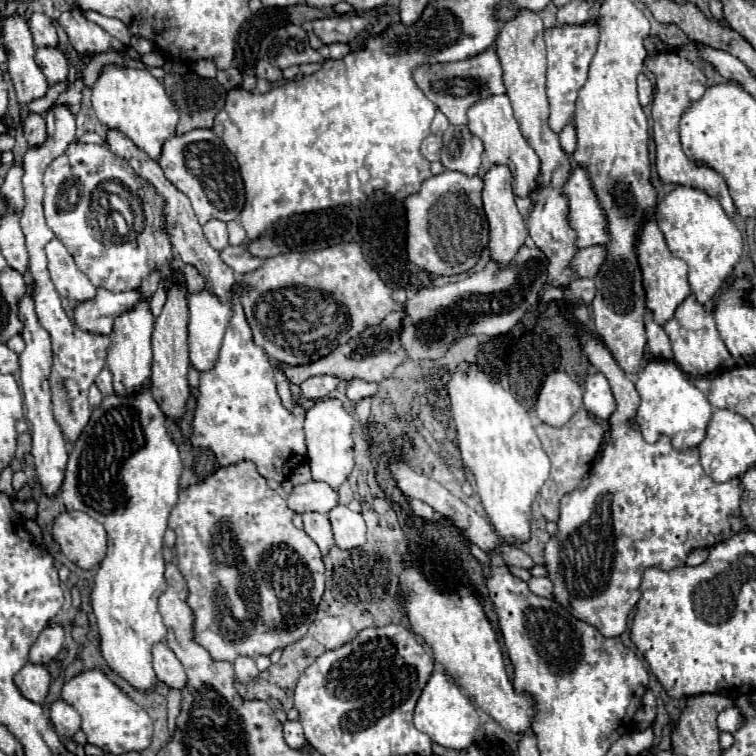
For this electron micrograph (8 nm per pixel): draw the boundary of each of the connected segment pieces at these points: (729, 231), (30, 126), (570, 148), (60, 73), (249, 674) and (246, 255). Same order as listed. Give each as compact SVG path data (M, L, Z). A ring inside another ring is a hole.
M676 186L656 208L656 224L660 226L670 252L688 264L690 290L700 304L710 302L722 288L742 256L742 234L732 218L726 216L718 200L690 186Z
M30 114L24 122L24 136L28 140L28 146L40 146L48 138L46 134L46 122L40 114Z
M568 124L562 132L560 132L560 146L566 154L572 154L576 148L576 130L572 124Z
M38 48L36 50L36 64L44 72L50 86L64 82L68 76L68 62L58 48Z
M238 656L234 660L234 672L236 672L236 678L240 682L248 682L254 676L258 676L258 668L256 668L254 658L250 658L250 656Z
M240 244L240 246L226 246L226 248L220 252L220 258L222 258L236 274L254 272L254 268L258 268L258 264L262 264L262 258L252 256L244 244Z

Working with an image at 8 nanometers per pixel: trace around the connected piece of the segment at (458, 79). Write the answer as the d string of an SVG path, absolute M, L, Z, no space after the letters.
M488 48L486 52L462 60L462 62L450 62L450 64L432 64L432 66L422 66L416 68L414 78L418 80L418 86L426 96L438 104L438 110L446 114L450 124L466 124L466 112L470 106L474 106L480 100L486 100L494 94L504 94L504 82L502 82L502 66L498 60L498 54L494 48Z

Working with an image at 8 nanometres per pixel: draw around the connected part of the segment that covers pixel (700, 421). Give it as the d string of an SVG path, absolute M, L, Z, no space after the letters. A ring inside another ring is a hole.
M648 362L636 376L636 390L640 394L640 406L634 422L646 442L656 442L660 434L666 434L676 450L688 450L704 440L706 426L712 418L712 406L674 362Z

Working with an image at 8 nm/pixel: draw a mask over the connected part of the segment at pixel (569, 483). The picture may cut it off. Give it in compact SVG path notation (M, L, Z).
M580 410L576 412L576 416L566 422L564 426L560 428L554 428L554 426L548 426L548 424L540 424L536 428L536 434L544 446L544 452L548 454L550 462L552 462L552 472L550 472L550 478L544 482L542 486L542 502L540 502L540 510L544 514L546 520L558 520L558 504L560 504L560 498L568 492L572 492L580 480L588 474L590 466L592 466L592 460L596 458L598 450L600 450L600 444L602 444L602 438L604 438L604 430L598 422L594 422L586 410Z

